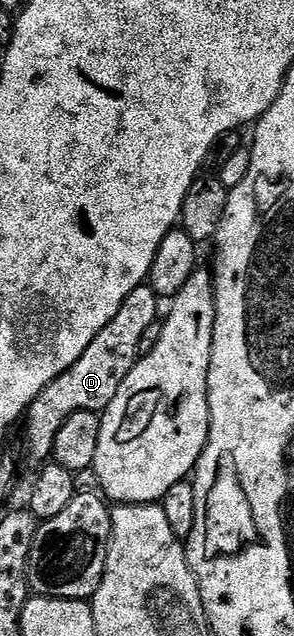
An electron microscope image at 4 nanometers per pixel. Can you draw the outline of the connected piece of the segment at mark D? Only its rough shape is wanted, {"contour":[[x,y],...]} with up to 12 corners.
{"contour":[[135,288],[67,373],[35,397],[25,455],[41,465],[71,413],[101,413],[158,322]]}

